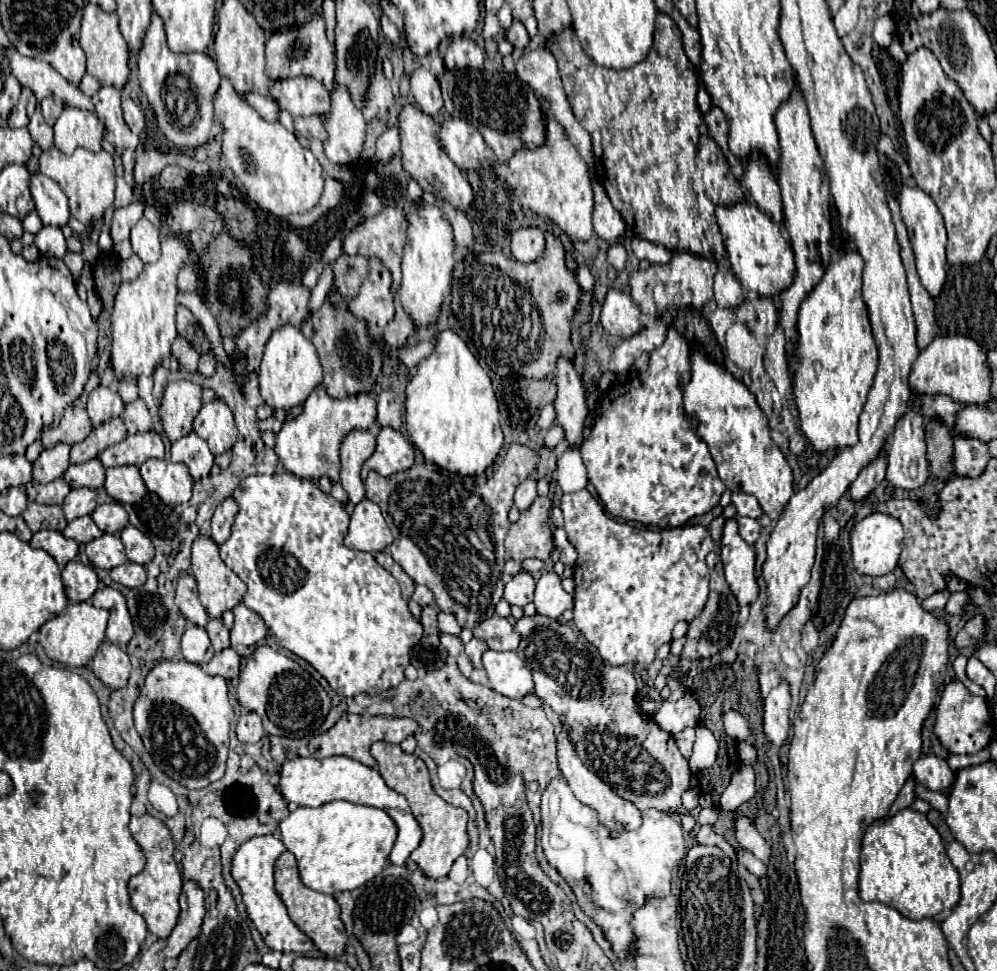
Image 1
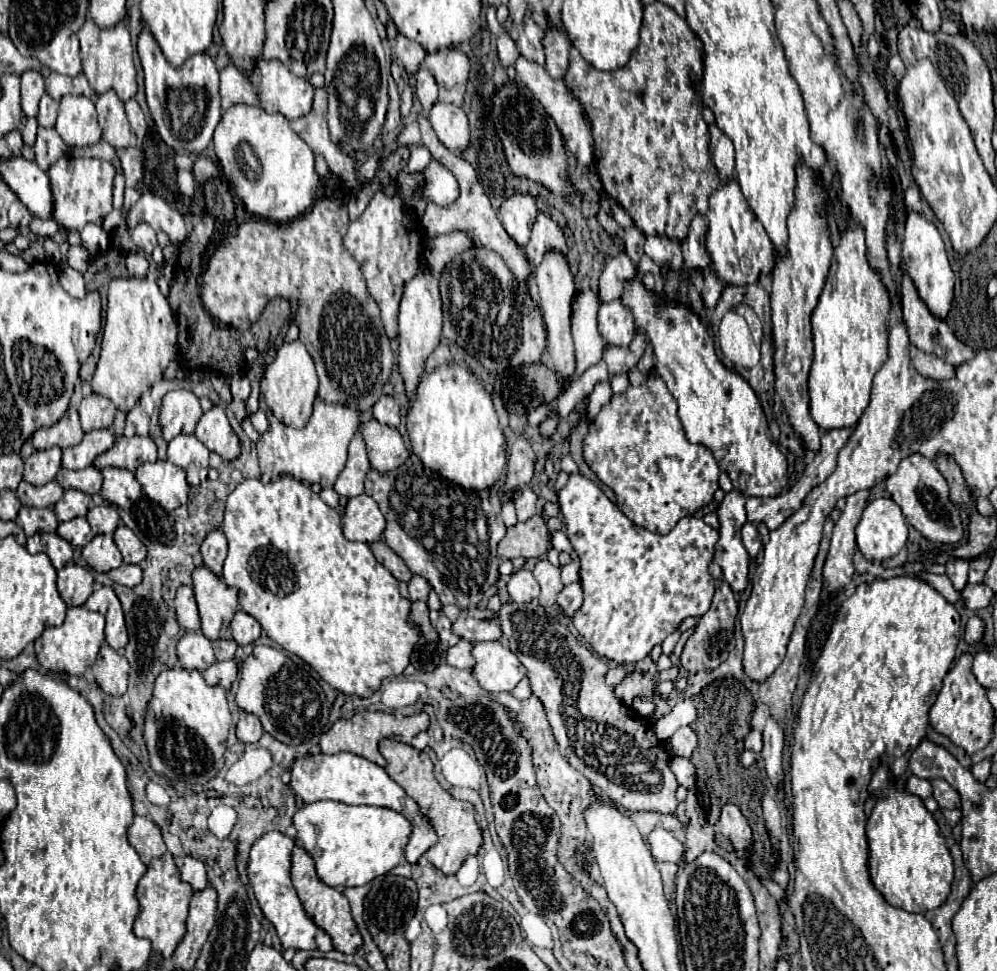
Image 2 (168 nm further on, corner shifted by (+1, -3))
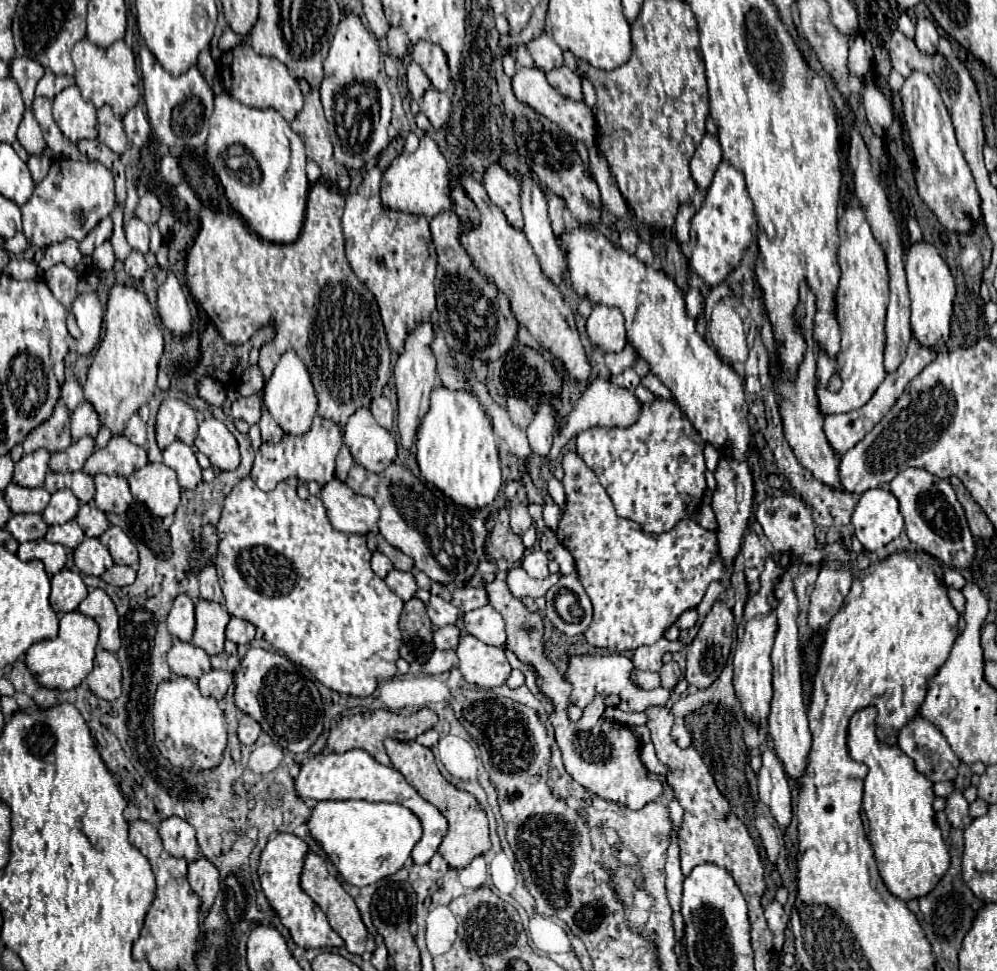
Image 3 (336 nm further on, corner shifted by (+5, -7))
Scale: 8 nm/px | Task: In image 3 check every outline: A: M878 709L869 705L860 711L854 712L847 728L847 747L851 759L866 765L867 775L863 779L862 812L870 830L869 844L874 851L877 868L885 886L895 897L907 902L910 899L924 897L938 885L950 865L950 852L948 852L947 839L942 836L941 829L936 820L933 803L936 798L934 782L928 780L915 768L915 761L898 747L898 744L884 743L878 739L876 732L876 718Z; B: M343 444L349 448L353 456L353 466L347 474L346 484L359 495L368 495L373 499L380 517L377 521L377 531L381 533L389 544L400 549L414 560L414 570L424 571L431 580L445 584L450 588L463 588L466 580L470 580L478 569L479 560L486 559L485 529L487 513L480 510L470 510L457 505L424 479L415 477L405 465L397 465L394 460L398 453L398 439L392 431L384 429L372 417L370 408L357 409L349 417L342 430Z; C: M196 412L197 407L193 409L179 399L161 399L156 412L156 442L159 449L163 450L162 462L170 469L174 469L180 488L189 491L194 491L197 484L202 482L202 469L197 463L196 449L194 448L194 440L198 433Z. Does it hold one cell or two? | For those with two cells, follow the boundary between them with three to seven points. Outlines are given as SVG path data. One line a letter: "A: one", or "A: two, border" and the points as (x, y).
A: one
B: two, border (393, 462), (390, 462), (380, 472), (368, 470), (358, 463), (354, 464)
C: two, border (193, 446), (186, 444), (182, 440), (175, 440), (163, 450)

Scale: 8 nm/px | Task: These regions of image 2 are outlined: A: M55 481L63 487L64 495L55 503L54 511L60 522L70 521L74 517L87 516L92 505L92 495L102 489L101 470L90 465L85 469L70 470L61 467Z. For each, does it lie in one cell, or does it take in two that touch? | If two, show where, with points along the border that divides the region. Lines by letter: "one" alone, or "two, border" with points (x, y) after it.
A: two, border (64, 491), (69, 488), (76, 488), (90, 496)

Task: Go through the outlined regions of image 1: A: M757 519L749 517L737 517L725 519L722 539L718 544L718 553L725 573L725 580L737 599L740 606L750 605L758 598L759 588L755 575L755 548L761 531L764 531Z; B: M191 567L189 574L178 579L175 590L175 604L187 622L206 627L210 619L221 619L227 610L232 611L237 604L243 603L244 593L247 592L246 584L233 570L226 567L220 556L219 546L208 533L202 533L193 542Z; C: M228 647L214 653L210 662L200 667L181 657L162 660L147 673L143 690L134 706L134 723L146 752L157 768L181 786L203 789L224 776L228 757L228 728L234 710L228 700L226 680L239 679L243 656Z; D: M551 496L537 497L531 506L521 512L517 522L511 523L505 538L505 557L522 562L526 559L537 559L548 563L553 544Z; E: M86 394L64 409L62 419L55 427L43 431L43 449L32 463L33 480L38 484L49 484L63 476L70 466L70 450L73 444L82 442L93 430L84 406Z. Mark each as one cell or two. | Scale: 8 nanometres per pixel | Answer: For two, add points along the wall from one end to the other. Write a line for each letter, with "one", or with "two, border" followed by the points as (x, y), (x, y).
A: two, border (737, 518), (739, 534), (753, 547)
B: two, border (190, 572), (195, 579), (199, 601), (210, 618)
C: two, border (203, 667), (210, 675), (220, 675), (226, 679)
D: one
E: two, border (70, 446), (67, 443), (60, 442), (43, 449)

